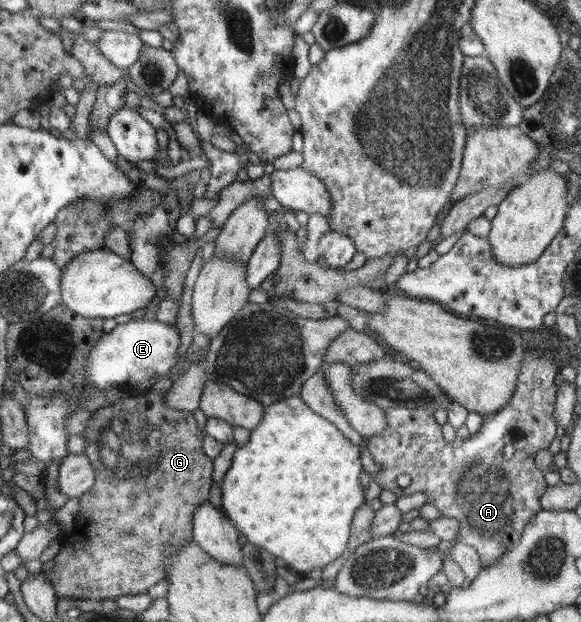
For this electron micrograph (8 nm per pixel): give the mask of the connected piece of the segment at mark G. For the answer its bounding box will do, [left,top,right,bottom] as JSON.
[43,390,213,600]

